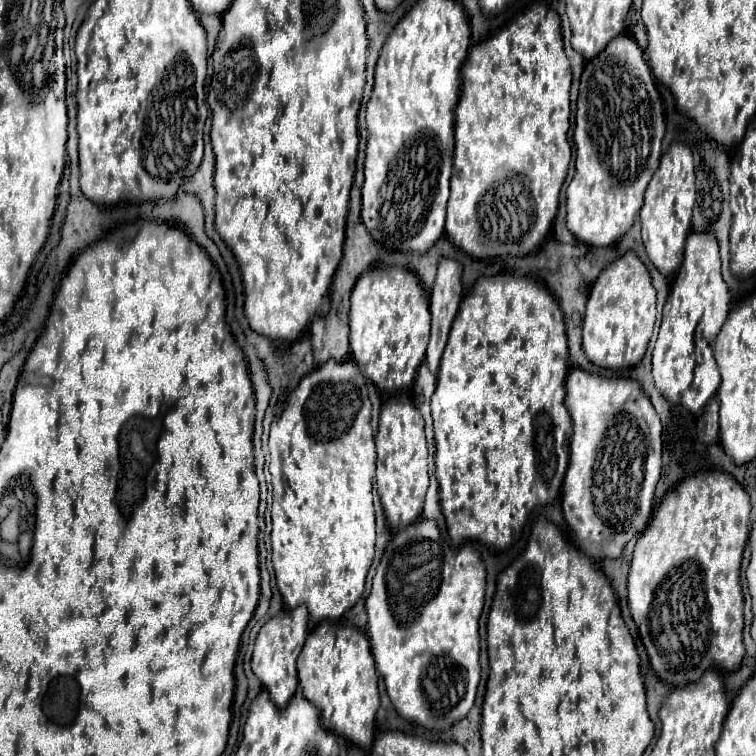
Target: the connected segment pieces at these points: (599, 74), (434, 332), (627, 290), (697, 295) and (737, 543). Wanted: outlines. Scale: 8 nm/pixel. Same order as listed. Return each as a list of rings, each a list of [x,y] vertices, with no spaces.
[[[621,33],[611,39],[609,47],[597,55],[597,59],[587,61],[581,73],[577,113],[575,113],[575,177],[567,189],[567,229],[583,243],[593,247],[615,245],[633,225],[635,215],[643,207],[643,193],[655,169],[659,167],[661,141],[665,135],[663,103],[653,81],[651,67],[647,63],[645,51],[639,47],[637,39]]]
[[[447,257],[439,259],[437,277],[431,289],[431,339],[427,345],[427,365],[433,375],[439,371],[439,361],[443,355],[443,349],[447,345],[447,335],[451,329],[451,323],[457,315],[461,295],[463,295],[463,283],[461,283],[461,271],[463,267]]]
[[[627,251],[607,265],[591,285],[583,319],[583,349],[591,363],[605,369],[625,369],[637,365],[649,345],[655,323],[655,287],[641,259]]]
[[[693,231],[685,241],[685,259],[663,307],[663,321],[653,349],[653,379],[669,403],[679,403],[691,413],[701,413],[705,403],[715,395],[721,375],[711,345],[727,319],[729,301],[729,289],[721,277],[717,237],[711,231]]]
[[[717,470],[700,471],[682,479],[663,497],[637,539],[627,583],[629,609],[655,673],[671,687],[695,683],[709,667],[729,673],[741,665],[745,645],[739,567],[749,535],[749,513],[749,495],[731,475]]]

